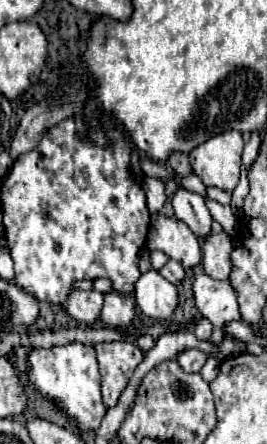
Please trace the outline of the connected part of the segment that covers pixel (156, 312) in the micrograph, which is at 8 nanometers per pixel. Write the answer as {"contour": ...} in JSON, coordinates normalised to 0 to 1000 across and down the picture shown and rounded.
{"contour":[[[562,606],[509,633],[502,673],[539,709],[577,723],[622,723],[644,714],[667,687],[667,655],[592,610]]]}

